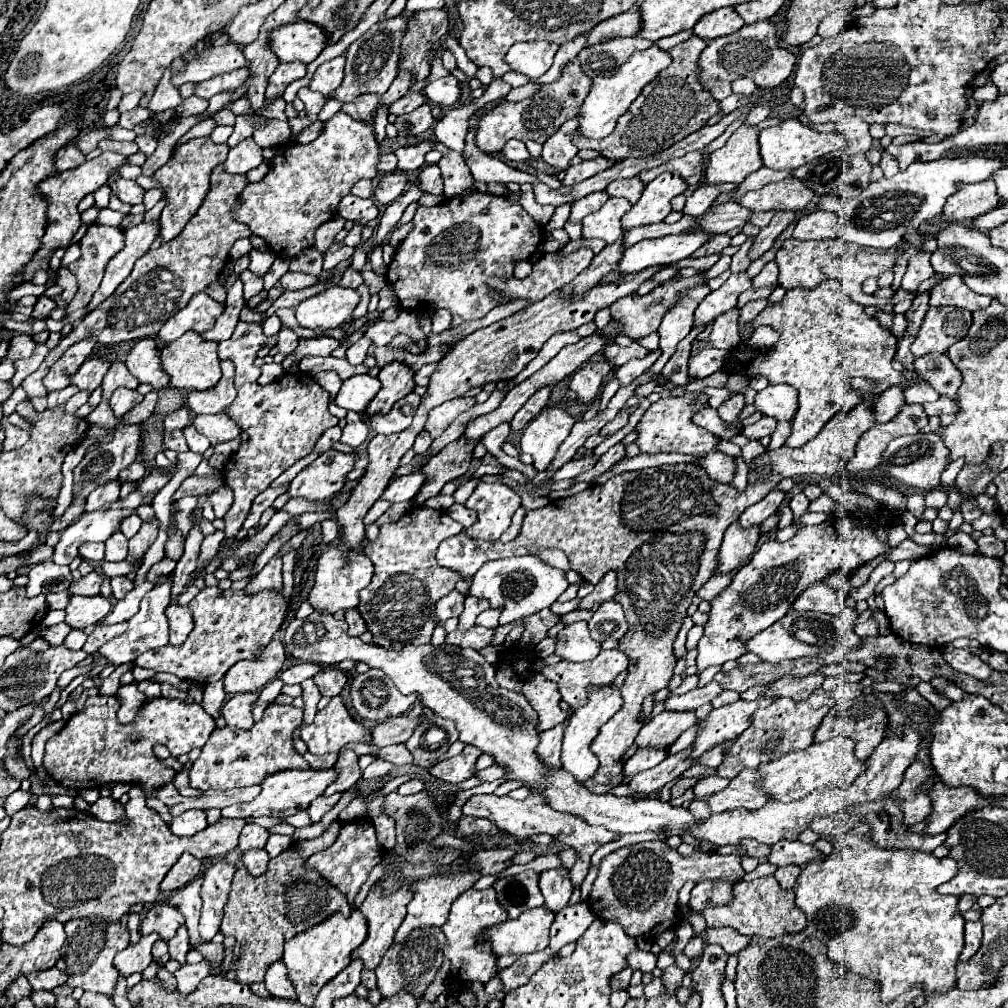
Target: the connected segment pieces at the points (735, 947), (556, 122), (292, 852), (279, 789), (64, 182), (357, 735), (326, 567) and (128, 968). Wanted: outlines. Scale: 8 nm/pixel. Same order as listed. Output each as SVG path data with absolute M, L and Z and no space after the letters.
M706 928L706 930L698 932L696 936L702 938L704 944L720 944L728 954L740 952L744 948L744 944L748 942L748 938L740 932L736 932L734 928Z
M574 58L564 68L560 80L556 80L552 84L544 84L540 94L534 94L532 98L522 100L522 102L502 102L490 114L486 114L480 120L478 130L476 130L478 148L482 152L500 152L504 142L510 138L516 138L522 142L536 140L536 142L544 144L546 138L552 136L568 118L574 118L580 112L588 90L590 90L590 78L580 70L578 60Z
M332 822L332 826L322 836L314 840L292 842L288 850L270 860L266 874L258 878L250 876L246 868L236 870L230 888L230 898L224 906L224 920L220 932L224 936L232 936L240 944L240 956L234 962L238 982L262 982L266 968L282 958L284 940L296 936L298 932L304 932L306 928L312 928L314 924L326 920L326 916L334 912L342 912L344 916L352 912L352 906L348 904L342 892L338 892L332 884L322 880L316 872L306 872L302 868L306 858L334 844L334 840L338 838L338 830L340 822Z
M290 770L290 772L274 772L268 774L260 788L262 792L252 800L252 802L240 802L240 804L232 804L222 808L222 816L224 818L250 818L250 816L274 816L274 818L286 818L296 814L298 810L304 810L310 806L310 802L314 798L318 798L326 786L336 780L336 772L330 770Z
M102 152L98 158L88 160L72 170L66 172L58 172L56 176L48 176L46 180L42 180L38 184L38 192L46 198L48 208L46 208L46 228L44 228L44 236L42 236L42 246L36 250L36 254L32 256L32 260L22 268L20 276L24 282L30 282L34 277L38 267L42 264L42 260L46 260L46 256L50 258L58 248L68 248L74 234L78 232L78 228L82 226L80 218L78 218L78 202L90 194L96 192L102 184L106 184L108 172L114 168L120 168L124 164L126 156L122 154L114 154L114 152Z
M334 696L330 704L316 714L314 722L300 732L300 738L314 756L338 754L350 742L372 744L370 728L350 716L340 696Z
M328 546L324 554L318 558L316 566L316 582L308 596L308 602L326 614L334 614L338 608L350 610L356 608L360 602L360 590L364 590L370 584L370 578L374 575L374 565L368 556L352 554L352 551L342 547Z
M152 932L152 934L140 936L136 944L128 944L126 950L118 952L114 958L114 964L120 970L120 974L130 976L132 972L142 972L152 962L150 948L156 940L158 940L158 932Z

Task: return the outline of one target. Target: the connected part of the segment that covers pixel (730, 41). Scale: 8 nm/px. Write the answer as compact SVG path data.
M758 20L750 26L746 24L736 34L728 34L708 42L708 48L700 54L700 80L716 100L724 100L726 84L730 84L732 80L746 76L752 78L760 88L774 88L792 74L794 62L794 54L780 46L776 26L768 20Z

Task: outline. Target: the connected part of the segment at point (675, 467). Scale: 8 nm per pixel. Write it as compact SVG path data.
M852 378L852 388L862 394L862 404L854 406L848 412L836 412L836 416L832 416L828 420L828 424L820 430L820 434L816 438L812 438L810 442L806 442L802 448L792 450L792 448L782 446L770 454L758 456L756 466L760 468L762 464L770 464L772 478L766 482L760 476L760 482L748 484L748 488L744 492L738 492L730 484L716 484L696 464L672 464L672 466L666 464L666 466L656 466L656 468L644 468L638 472L624 472L620 476L610 478L602 486L590 484L586 490L582 490L576 496L554 500L548 506L538 508L538 510L528 510L524 516L520 534L508 544L504 544L500 540L486 542L486 540L468 536L466 528L470 528L474 524L476 514L470 514L474 510L466 508L464 504L452 504L446 510L450 514L450 518L454 518L456 522L462 524L462 532L446 538L438 546L436 556L438 556L438 564L442 564L446 568L454 568L460 576L474 576L478 572L478 568L490 560L500 560L500 558L510 558L510 556L526 556L526 554L530 554L530 548L538 548L538 550L560 548L568 556L571 568L593 585L596 585L604 573L610 570L618 574L618 590L616 590L614 600L622 604L624 616L628 622L628 632L618 640L618 650L628 656L630 666L628 666L628 676L624 680L624 686L620 688L624 704L618 710L618 714L614 714L600 728L598 736L592 742L592 752L598 756L600 766L598 766L598 772L594 774L594 778L588 780L588 784L586 784L588 790L592 790L596 794L604 794L604 792L610 792L614 786L618 786L624 780L624 774L622 774L624 764L620 760L626 754L626 750L634 744L634 738L638 736L638 732L644 724L640 720L642 704L648 696L666 688L672 678L672 668L676 662L676 658L672 654L672 642L674 642L684 618L688 616L686 610L692 604L696 590L702 584L706 584L710 580L710 576L714 574L716 554L722 544L722 536L724 536L726 528L732 522L736 522L738 516L748 506L762 500L782 478L792 478L792 476L800 476L800 474L820 474L820 476L836 476L838 474L838 478L842 478L846 474L846 460L850 460L850 456L854 456L858 438L876 424L874 402L878 398L874 392L874 388L876 388L874 380Z

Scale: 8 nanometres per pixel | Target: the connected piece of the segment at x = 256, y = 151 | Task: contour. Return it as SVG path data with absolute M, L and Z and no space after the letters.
M246 138L238 146L230 148L228 158L222 166L230 174L246 174L248 170L260 166L262 160L264 160L262 158L262 148L252 138Z

